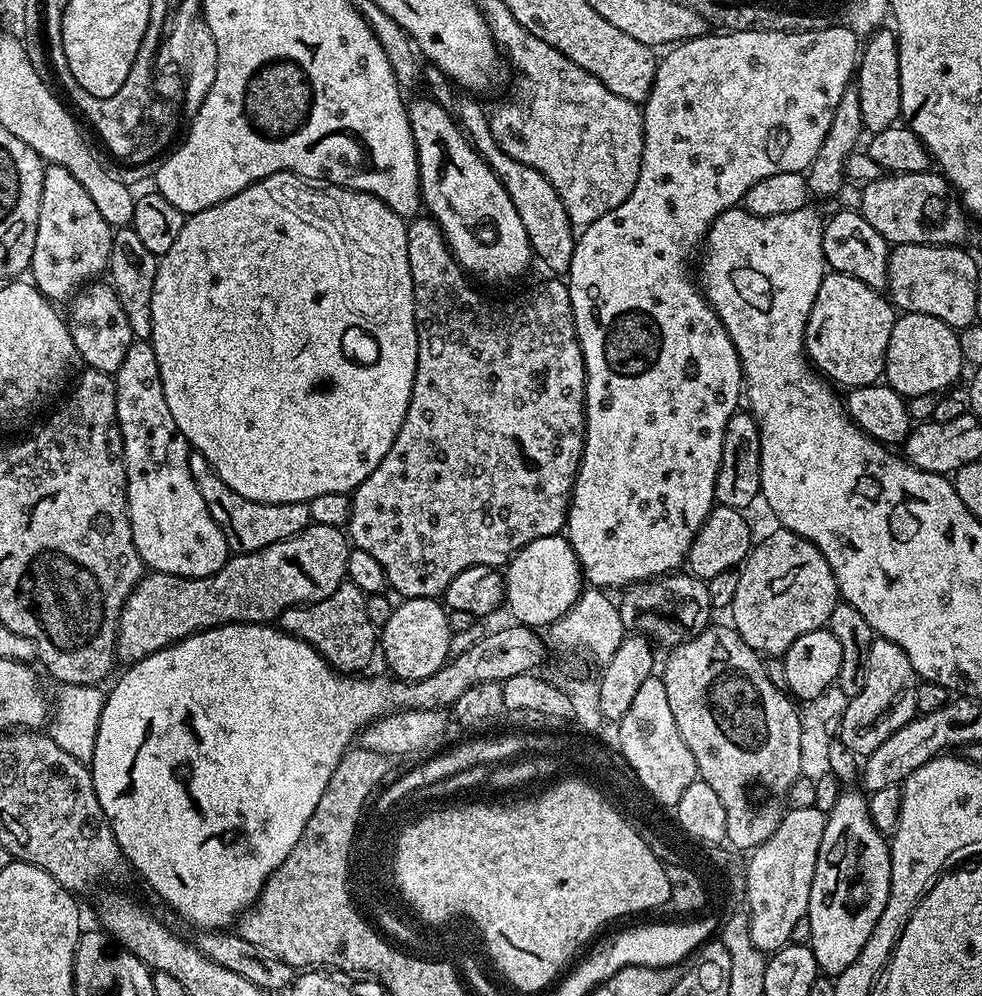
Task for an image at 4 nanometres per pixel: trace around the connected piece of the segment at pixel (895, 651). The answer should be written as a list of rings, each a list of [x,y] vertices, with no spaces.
[[[873,639],[870,658],[866,670],[866,686],[843,705],[843,713],[838,720],[838,739],[857,757],[866,758],[886,738],[890,738],[902,726],[911,722],[916,711],[916,685],[918,677],[906,650],[889,640]]]

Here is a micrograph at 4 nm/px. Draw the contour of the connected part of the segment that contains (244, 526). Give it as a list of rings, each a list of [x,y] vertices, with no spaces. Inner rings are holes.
[[[189,451],[188,465],[190,474],[198,486],[198,494],[202,494],[202,502],[206,502],[206,510],[210,510],[214,522],[218,522],[228,547],[233,553],[261,552],[274,542],[282,542],[286,538],[303,532],[311,521],[312,515],[307,503],[263,504],[254,502],[250,498],[242,498],[242,494],[230,490],[230,486],[226,486],[226,482],[218,478],[218,474],[201,452]]]

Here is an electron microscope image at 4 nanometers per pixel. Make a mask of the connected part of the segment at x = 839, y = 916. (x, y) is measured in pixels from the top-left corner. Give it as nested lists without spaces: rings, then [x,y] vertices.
[[[841,791],[840,797],[827,812],[826,830],[822,830],[822,846],[818,846],[818,862],[814,866],[814,882],[810,886],[806,917],[810,922],[810,947],[817,969],[829,978],[839,976],[850,962],[854,962],[854,958],[858,958],[862,946],[866,946],[866,938],[870,938],[874,926],[878,926],[882,910],[886,910],[886,898],[890,898],[890,844],[874,826],[865,793],[860,792]]]

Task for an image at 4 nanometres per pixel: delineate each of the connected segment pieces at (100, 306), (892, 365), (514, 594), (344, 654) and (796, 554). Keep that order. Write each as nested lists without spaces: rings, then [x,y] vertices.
[[[89,282],[72,297],[72,309],[66,312],[66,319],[80,360],[86,362],[88,368],[115,374],[118,366],[122,366],[122,358],[126,358],[126,350],[130,350],[134,337],[130,330],[130,322],[126,322],[122,302],[118,302],[118,294],[113,290],[111,283],[100,283]]]
[[[905,312],[897,315],[894,330],[890,330],[890,346],[886,346],[883,379],[899,396],[911,398],[918,394],[943,393],[951,389],[948,387],[959,378],[960,371],[965,371],[965,368],[957,329],[951,328],[949,324],[930,314]]]
[[[564,534],[534,538],[508,561],[503,577],[506,608],[512,611],[513,621],[533,630],[547,629],[562,618],[582,591],[580,563]]]
[[[342,583],[330,598],[322,598],[313,604],[295,604],[282,610],[278,617],[279,631],[298,637],[314,650],[337,672],[360,674],[378,652],[378,629],[370,622],[366,614],[368,596],[358,586]]]
[[[780,527],[777,532],[770,534],[770,538],[759,541],[753,547],[739,569],[738,591],[734,593],[730,605],[730,613],[732,612],[730,624],[744,639],[746,646],[750,646],[765,657],[780,658],[793,642],[802,638],[802,634],[810,634],[825,627],[836,603],[838,603],[836,579],[830,570],[830,562],[826,562],[822,550],[818,550],[814,542]]]

